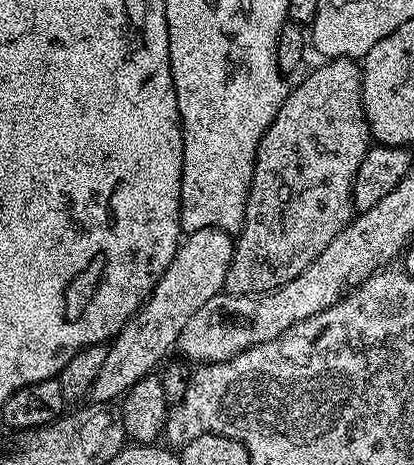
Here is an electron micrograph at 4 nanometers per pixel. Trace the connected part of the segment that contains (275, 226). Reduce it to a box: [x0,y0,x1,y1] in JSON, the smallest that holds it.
[224,59,371,295]

